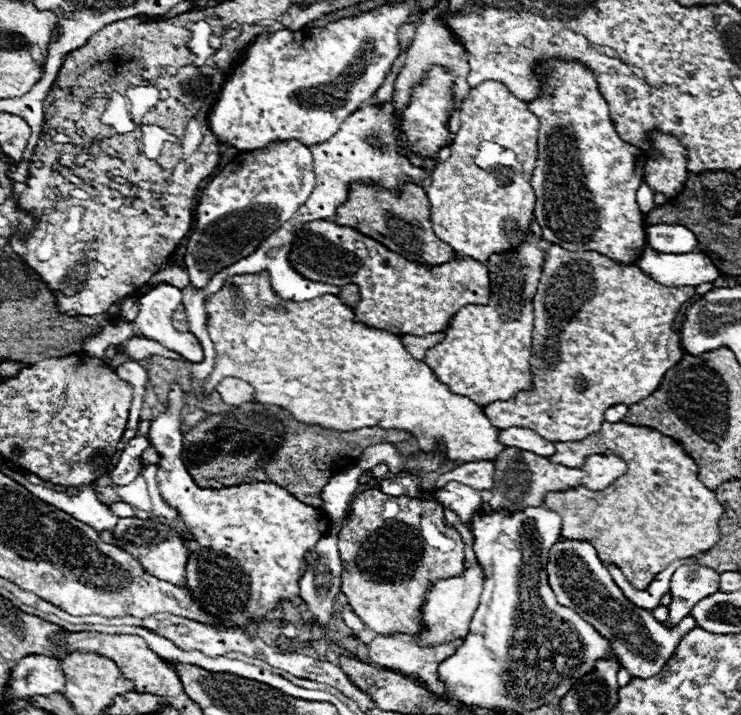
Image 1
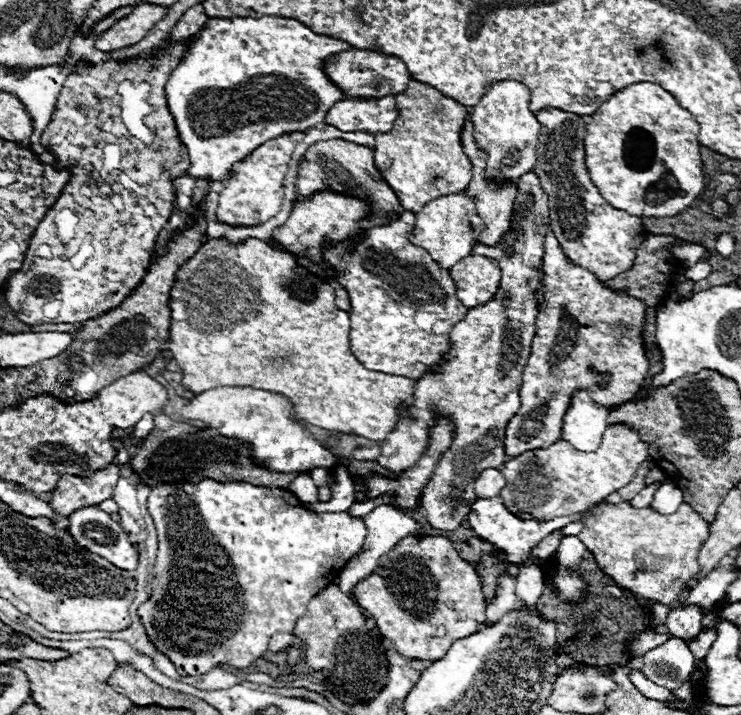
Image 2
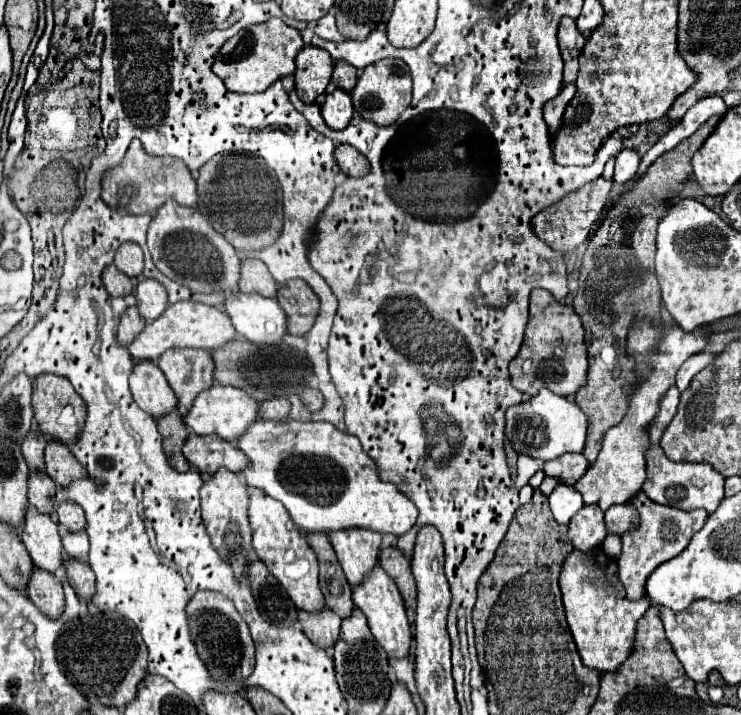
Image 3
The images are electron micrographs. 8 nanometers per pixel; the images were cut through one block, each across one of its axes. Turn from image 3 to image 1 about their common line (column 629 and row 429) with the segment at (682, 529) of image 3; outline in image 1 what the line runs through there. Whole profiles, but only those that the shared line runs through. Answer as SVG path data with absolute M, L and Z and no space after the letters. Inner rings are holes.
M552 244L552 248L546 254L544 268L542 268L542 282L538 282L538 290L534 294L534 328L532 328L532 358L530 358L530 366L532 366L532 374L534 374L532 376L534 390L530 394L518 394L510 402L492 402L492 404L488 404L484 408L486 416L500 430L506 430L510 426L524 426L524 428L530 428L530 430L538 432L540 436L544 436L552 442L556 442L556 440L562 440L562 442L578 440L578 438L584 438L586 434L590 434L594 430L600 430L600 424L604 422L604 410L606 408L610 408L614 404L630 406L630 404L636 404L636 402L644 400L654 390L658 390L666 370L672 368L676 362L680 362L680 358L684 356L684 348L680 344L682 338L680 338L680 328L676 326L676 318L678 318L684 302L688 302L694 294L696 294L694 286L674 288L674 286L658 284L648 274L644 274L636 264L620 264L620 262L614 262L614 260L598 254L598 252L590 252L590 250L570 252L570 250L564 250L556 244Z

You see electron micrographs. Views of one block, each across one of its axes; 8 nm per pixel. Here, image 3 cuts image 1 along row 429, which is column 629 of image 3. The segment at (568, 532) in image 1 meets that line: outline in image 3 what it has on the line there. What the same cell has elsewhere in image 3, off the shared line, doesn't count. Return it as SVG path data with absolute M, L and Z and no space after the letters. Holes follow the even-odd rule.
M602 548L580 552L574 550L562 566L560 574L562 602L566 608L566 620L574 636L582 662L600 672L612 672L632 650L636 622L648 610L648 598L630 602L624 594L624 586L616 574L616 560L608 560Z

